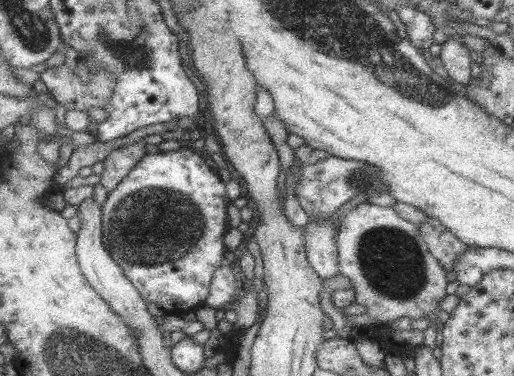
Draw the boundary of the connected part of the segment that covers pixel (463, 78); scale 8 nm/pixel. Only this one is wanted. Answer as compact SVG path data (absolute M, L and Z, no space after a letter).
M457 35L444 38L440 44L441 65L447 71L449 82L467 86L470 80L471 58L469 50L458 40Z

